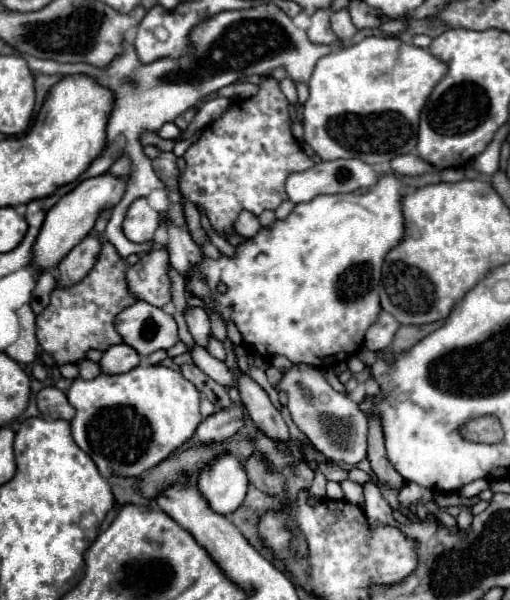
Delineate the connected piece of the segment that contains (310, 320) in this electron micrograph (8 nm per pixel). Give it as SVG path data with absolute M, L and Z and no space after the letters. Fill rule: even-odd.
M386 175L382 177L374 189L370 189L368 193L348 193L348 195L322 195L316 197L310 203L298 203L292 213L286 219L276 219L270 227L262 227L258 231L256 237L236 245L236 251L232 257L228 255L220 255L220 259L210 259L204 257L188 275L200 273L200 277L206 281L206 285L210 287L212 299L214 299L214 307L220 313L220 317L230 323L234 321L234 325L238 327L240 335L242 335L242 343L246 347L250 347L256 355L260 357L276 357L276 355L284 355L288 357L292 363L306 363L312 365L316 369L326 369L326 367L334 367L340 361L346 361L352 353L358 351L358 347L364 343L364 335L366 331L378 321L380 315L380 299L378 299L378 281L380 281L380 271L382 271L382 257L402 239L402 207L400 207L400 197L402 197L402 183L398 181L398 177L394 175ZM218 283L226 283L228 291L224 295L216 293L216 285Z

